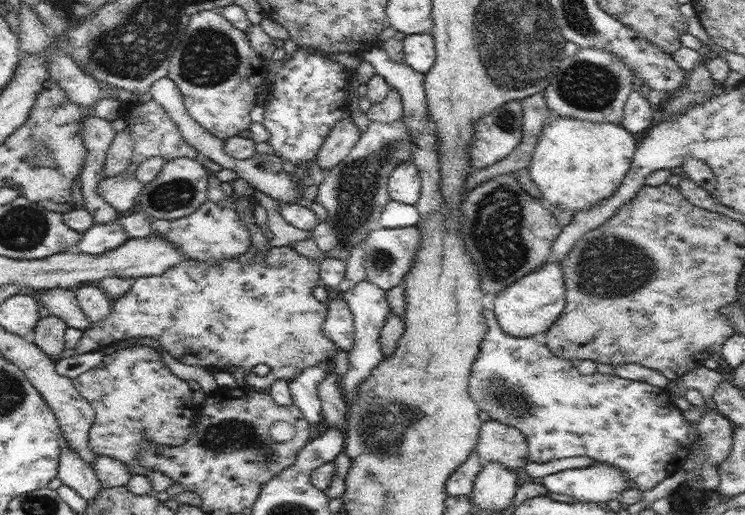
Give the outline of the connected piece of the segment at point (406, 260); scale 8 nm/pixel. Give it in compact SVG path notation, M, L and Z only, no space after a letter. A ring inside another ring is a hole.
M406 226L404 228L384 228L371 231L367 239L361 245L364 251L364 268L366 279L376 284L382 290L390 290L403 282L407 272L412 268L415 254L423 244L418 226Z

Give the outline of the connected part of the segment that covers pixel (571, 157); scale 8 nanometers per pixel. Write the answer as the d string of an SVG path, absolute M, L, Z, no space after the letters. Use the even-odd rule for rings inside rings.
M553 115L543 126L527 170L541 190L542 200L575 213L600 204L617 191L637 145L638 140L622 124Z

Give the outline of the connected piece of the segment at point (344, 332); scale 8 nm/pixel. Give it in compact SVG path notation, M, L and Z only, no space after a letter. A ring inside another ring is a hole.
M342 296L327 303L327 315L323 324L323 331L339 350L350 352L354 346L353 314Z

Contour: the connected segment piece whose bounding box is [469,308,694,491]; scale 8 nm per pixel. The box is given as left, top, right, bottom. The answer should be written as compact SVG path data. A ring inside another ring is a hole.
M484 309L483 315L487 331L471 368L469 395L485 418L509 424L522 432L528 444L530 461L542 464L574 456L588 456L595 462L607 463L622 470L622 475L634 481L641 491L654 488L684 468L691 454L689 444L694 428L685 413L674 405L668 388L598 371L582 375L572 365L572 359L554 356L543 338L510 336L500 328L494 309Z

